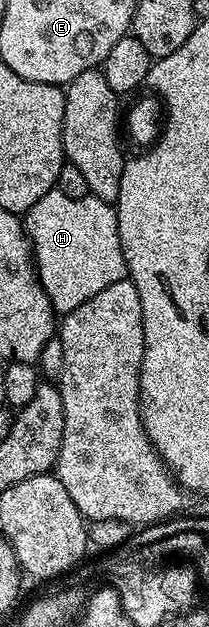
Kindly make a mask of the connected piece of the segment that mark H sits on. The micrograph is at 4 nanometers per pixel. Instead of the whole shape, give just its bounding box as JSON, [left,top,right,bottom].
[24,189,126,312]

